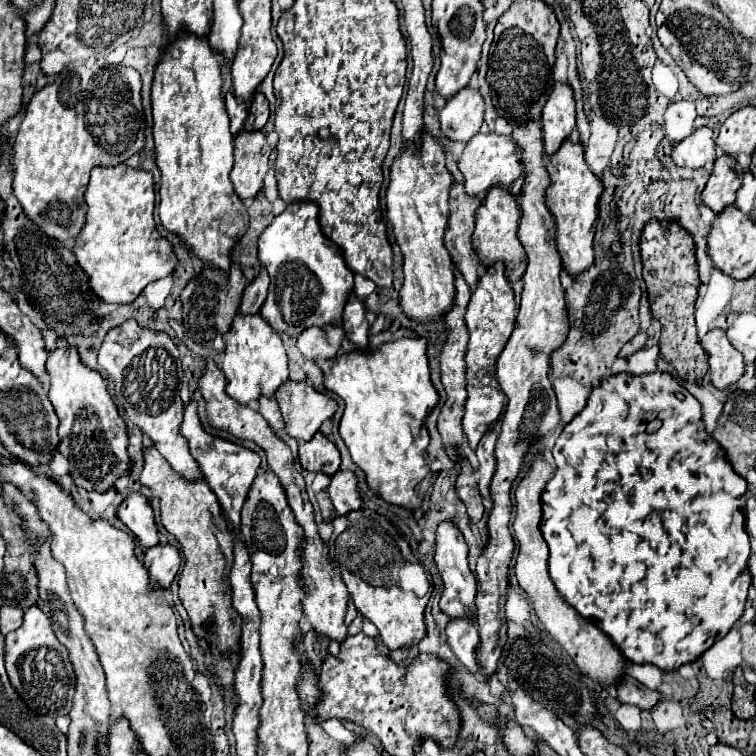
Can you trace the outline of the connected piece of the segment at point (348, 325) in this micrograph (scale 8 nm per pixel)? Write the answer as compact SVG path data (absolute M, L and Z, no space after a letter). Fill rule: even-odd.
M354 295L350 303L346 305L346 311L342 313L342 329L346 331L346 337L358 345L358 349L364 351L352 351L350 355L340 355L336 363L332 365L332 371L326 375L326 387L334 391L344 401L344 413L340 419L340 437L344 439L352 461L366 473L368 487L382 497L384 501L404 507L408 511L420 509L426 491L430 489L430 477L432 471L426 461L426 447L428 447L428 429L426 429L426 417L438 403L438 391L430 383L430 367L426 359L426 339L424 337L402 337L398 341L384 343L378 337L372 337L372 343L368 345L370 335L370 323L366 319L366 311L362 301Z

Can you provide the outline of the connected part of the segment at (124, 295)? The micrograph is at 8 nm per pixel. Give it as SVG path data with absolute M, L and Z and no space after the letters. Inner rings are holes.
M126 163L116 167L94 167L86 191L86 203L86 225L76 237L76 245L72 251L82 269L88 273L90 287L96 291L100 299L116 305L132 303L148 283L168 277L174 271L178 259L174 255L172 243L164 239L154 227L154 177L148 171L132 169Z

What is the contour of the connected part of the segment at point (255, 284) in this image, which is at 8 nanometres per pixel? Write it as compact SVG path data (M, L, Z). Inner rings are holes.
M260 269L258 277L248 283L248 287L242 295L240 313L258 313L266 299L266 293L268 293L268 273L264 269Z

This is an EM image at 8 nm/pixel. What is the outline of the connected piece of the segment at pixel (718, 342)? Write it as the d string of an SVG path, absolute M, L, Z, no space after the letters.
M722 329L708 331L702 337L700 345L708 355L710 381L716 389L728 389L742 377L744 373L742 355L730 345Z

